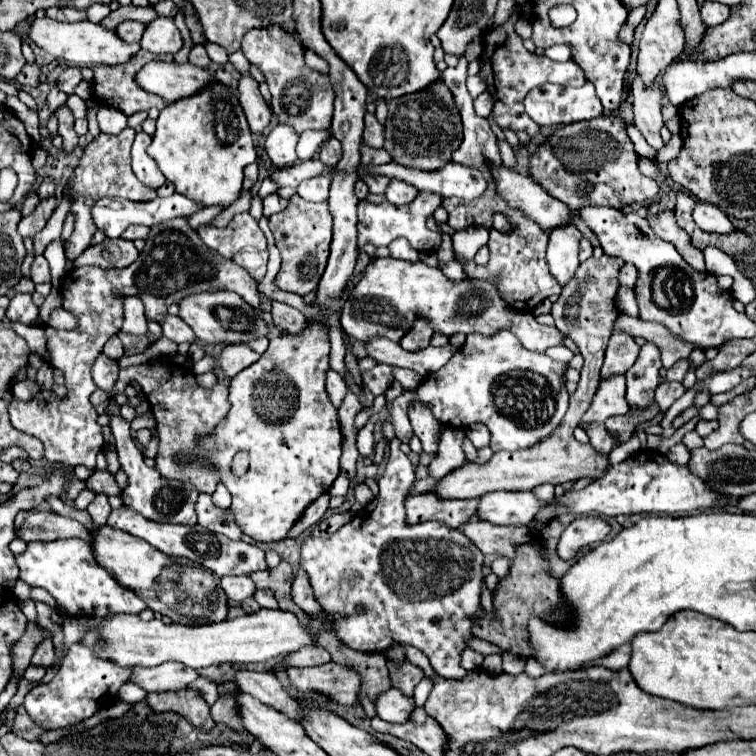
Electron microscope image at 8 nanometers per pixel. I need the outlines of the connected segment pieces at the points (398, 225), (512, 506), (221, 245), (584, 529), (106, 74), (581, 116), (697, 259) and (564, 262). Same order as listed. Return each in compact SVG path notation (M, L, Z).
M418 193L418 197L404 207L394 207L388 201L374 205L366 199L362 199L358 203L358 249L362 249L366 243L372 243L374 247L388 247L394 239L404 237L408 239L408 243L416 249L416 247L430 247L430 249L438 249L442 243L442 235L436 231L428 229L428 219L432 217L432 213L440 207L442 199L440 197L430 197L430 193Z
M530 491L486 493L480 497L476 519L490 521L494 525L528 527L544 505L546 503L536 499Z
M250 213L234 215L234 219L222 229L214 225L200 225L198 235L210 249L228 259L232 259L232 255L246 245L266 249L266 237L260 231L258 223L250 217Z
M596 515L578 517L564 529L556 547L558 555L562 559L572 559L580 547L600 543L608 537L608 533L610 533L610 525L604 519Z
M140 51L132 61L128 61L122 67L96 65L94 67L94 101L116 107L126 115L132 115L136 111L148 111L152 107L164 109L166 101L134 85L134 73L150 59L154 59L152 53Z
M586 81L582 87L574 89L574 87L562 87L562 85L540 85L534 87L526 99L524 99L524 107L526 113L542 127L550 127L550 125L568 125L568 123L576 123L576 121L584 121L584 119L594 119L598 115L604 113L600 97L594 91L594 85L590 85L590 81Z
M664 209L664 211L658 211L658 213L648 213L646 219L648 219L652 231L658 237L662 237L664 241L674 243L674 247L678 249L678 253L682 253L682 257L684 257L684 261L688 261L688 265L692 265L698 271L704 271L706 269L704 267L702 251L694 249L694 245L690 243L688 233L678 227L672 209Z
M560 225L556 229L548 231L548 265L552 275L560 281L560 285L566 285L566 281L574 275L578 261L578 247L582 233L574 225Z

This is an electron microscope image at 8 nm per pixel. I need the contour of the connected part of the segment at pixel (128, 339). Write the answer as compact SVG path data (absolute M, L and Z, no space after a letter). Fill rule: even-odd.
M122 333L118 337L120 337L122 345L124 345L124 355L144 353L148 349L148 345L150 345L150 341L148 341L146 335L126 335L126 333Z

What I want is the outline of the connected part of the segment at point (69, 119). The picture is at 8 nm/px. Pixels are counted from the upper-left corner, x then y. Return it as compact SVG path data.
M66 105L58 107L54 115L58 117L58 135L62 135L62 139L64 139L62 149L72 151L78 145L78 135L74 131L74 115Z

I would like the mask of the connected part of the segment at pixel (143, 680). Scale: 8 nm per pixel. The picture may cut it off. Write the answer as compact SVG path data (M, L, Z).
M164 663L158 667L132 667L134 669L134 677L130 677L130 681L134 681L136 685L140 685L146 691L180 691L186 689L194 679L198 679L198 671L196 669L188 669L186 665L178 665L178 663Z

